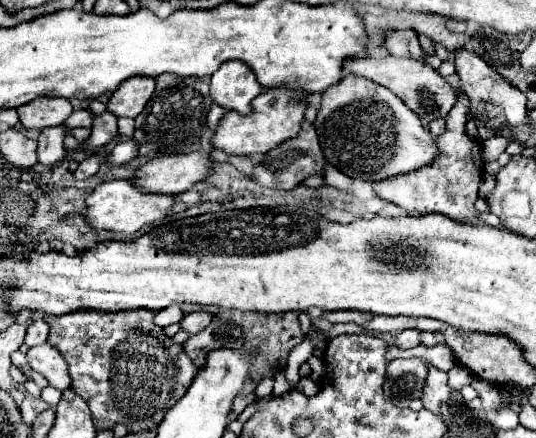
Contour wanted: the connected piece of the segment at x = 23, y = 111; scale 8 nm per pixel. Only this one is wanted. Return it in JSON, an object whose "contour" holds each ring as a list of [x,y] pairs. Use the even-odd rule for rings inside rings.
{"contour":[[[39,97],[23,107],[17,107],[19,119],[25,129],[45,129],[61,125],[73,113],[69,99],[63,97]]]}

